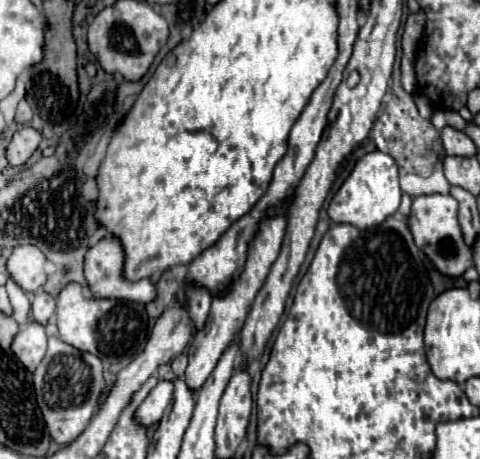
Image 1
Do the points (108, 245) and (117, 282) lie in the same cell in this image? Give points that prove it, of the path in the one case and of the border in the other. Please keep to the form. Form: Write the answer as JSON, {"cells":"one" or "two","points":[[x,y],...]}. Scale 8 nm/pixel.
{"cells":"one","points":[[113,268]]}

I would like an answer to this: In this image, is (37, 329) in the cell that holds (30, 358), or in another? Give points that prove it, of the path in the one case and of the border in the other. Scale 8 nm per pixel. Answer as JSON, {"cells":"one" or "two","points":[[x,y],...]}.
{"cells":"one","points":[[31,344]]}

